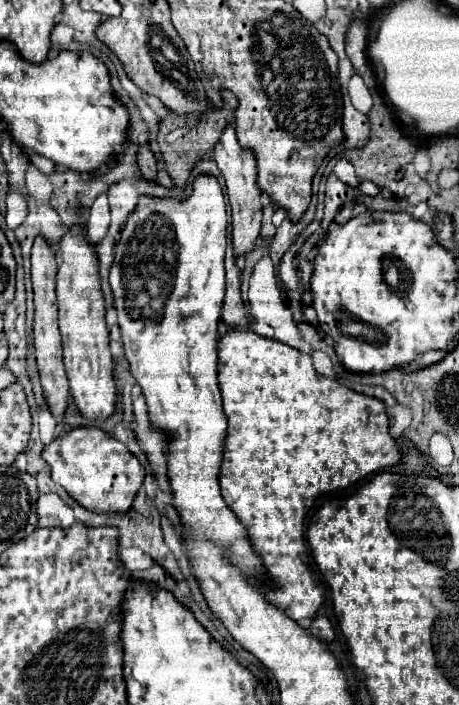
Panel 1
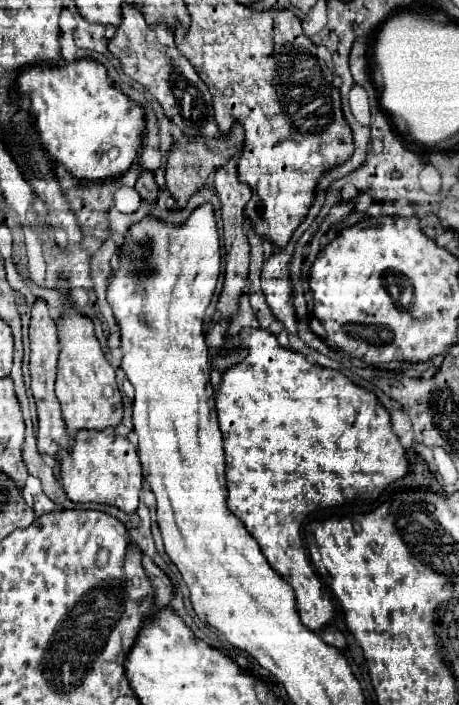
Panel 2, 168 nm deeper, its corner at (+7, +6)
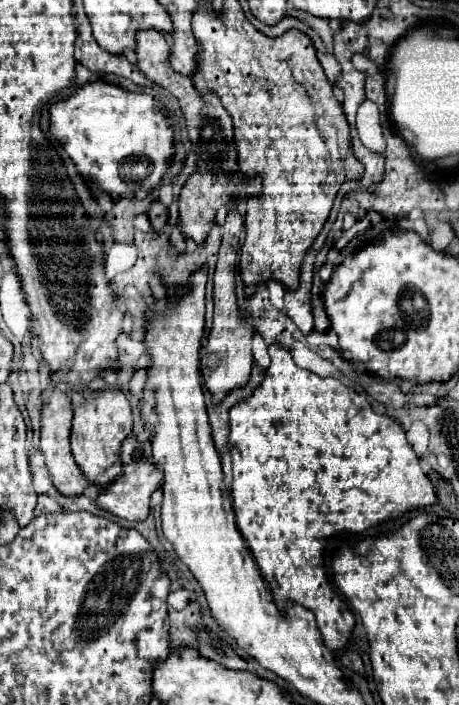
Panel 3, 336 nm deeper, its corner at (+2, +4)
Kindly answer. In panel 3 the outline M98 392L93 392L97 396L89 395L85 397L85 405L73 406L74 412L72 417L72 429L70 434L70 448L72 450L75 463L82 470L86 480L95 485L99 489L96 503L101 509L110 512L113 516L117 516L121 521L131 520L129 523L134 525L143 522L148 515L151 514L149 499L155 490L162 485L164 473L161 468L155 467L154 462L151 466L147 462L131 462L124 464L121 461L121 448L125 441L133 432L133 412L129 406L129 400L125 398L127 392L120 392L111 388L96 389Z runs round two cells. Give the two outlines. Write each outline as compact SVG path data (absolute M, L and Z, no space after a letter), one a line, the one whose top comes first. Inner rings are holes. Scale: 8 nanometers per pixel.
M113 388L96 390L98 392L93 394L97 396L85 397L85 405L73 406L70 448L86 480L100 490L122 476L121 448L123 441L132 435L134 409L131 409L129 400L125 398L127 392L122 393Z
M147 462L124 464L122 476L116 478L105 489L99 490L96 503L101 509L110 512L113 516L117 516L123 522L124 518L125 520L131 520L131 522L125 523L134 525L143 522L151 514L149 499L153 492L161 487L163 478L164 473L161 471L161 468L155 467L154 462L151 462L151 466Z

